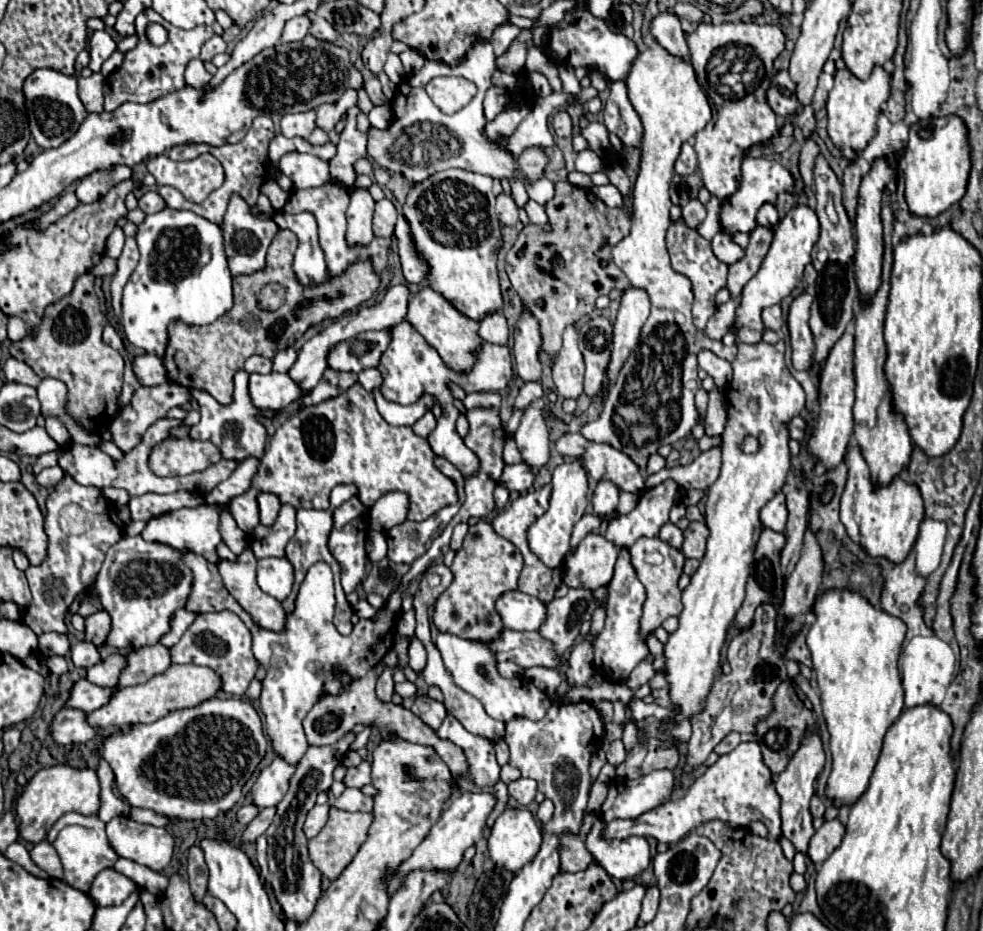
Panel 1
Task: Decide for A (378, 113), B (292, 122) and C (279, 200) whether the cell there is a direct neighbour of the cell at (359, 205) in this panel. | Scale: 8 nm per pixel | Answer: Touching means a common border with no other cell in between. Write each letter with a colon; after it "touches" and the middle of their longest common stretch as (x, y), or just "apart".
A: apart
B: apart
C: apart

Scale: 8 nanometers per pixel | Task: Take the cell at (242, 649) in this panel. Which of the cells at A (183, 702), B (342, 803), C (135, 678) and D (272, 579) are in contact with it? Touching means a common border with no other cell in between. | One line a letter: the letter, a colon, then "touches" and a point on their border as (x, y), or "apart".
A: touches (204, 665)
B: apart
C: touches (170, 656)
D: apart

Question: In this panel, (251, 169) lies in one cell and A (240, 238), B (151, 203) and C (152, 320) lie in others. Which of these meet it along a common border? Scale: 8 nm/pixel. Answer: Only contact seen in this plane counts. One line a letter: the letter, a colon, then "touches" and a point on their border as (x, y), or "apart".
A: touches (228, 202)
B: touches (161, 196)
C: touches (195, 213)

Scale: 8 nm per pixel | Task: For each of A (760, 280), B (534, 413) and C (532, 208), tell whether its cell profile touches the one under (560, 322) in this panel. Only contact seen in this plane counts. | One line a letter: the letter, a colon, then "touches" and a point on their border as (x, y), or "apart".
A: apart
B: apart
C: touches (548, 221)

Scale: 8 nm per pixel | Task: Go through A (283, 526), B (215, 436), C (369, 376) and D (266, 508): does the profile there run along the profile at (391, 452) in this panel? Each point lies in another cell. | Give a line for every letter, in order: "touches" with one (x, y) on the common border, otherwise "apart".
A: touches (290, 505)
B: touches (265, 448)
C: touches (364, 387)
D: touches (270, 493)

